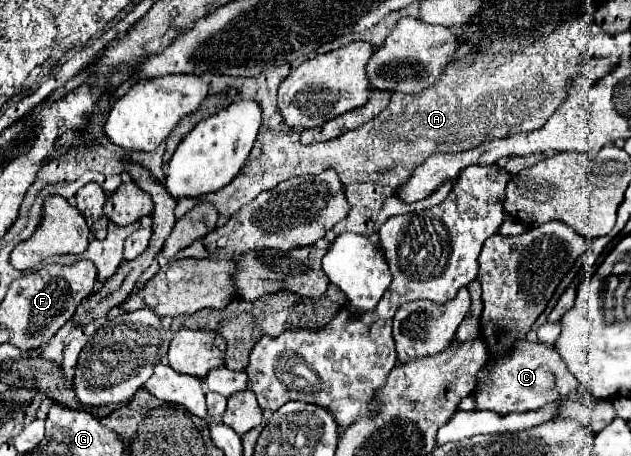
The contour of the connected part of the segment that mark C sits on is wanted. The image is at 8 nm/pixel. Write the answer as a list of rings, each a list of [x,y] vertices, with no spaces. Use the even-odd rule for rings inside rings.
[[[519,342],[509,354],[503,354],[497,360],[487,362],[479,370],[475,400],[479,410],[493,410],[501,416],[511,412],[529,412],[537,410],[553,400],[565,398],[579,386],[577,378],[565,368],[561,356],[553,346]]]

